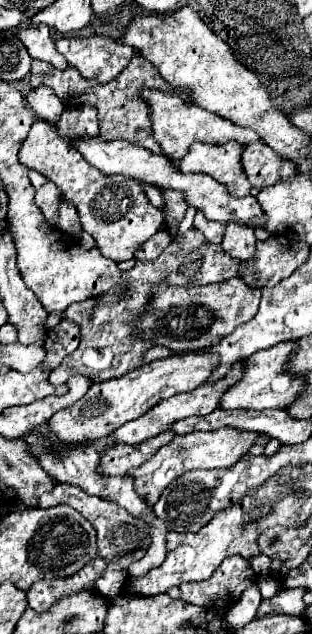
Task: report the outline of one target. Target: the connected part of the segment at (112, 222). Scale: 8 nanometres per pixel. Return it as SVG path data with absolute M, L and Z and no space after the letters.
M33 122L29 136L21 144L19 162L41 172L59 186L61 196L75 204L83 230L93 236L105 258L115 262L131 260L139 250L139 244L147 242L161 228L163 214L149 202L139 182L125 176L107 176L99 172L83 158L81 152L59 138L55 126L47 122Z

